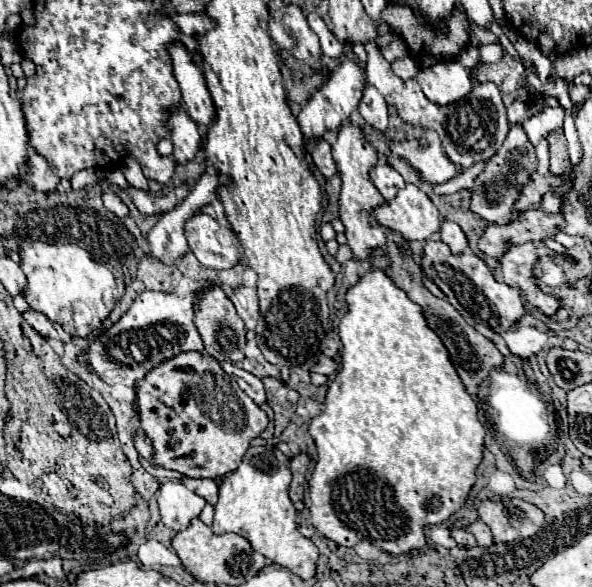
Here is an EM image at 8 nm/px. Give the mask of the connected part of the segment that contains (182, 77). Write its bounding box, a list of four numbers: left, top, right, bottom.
[168,46,214,128]

